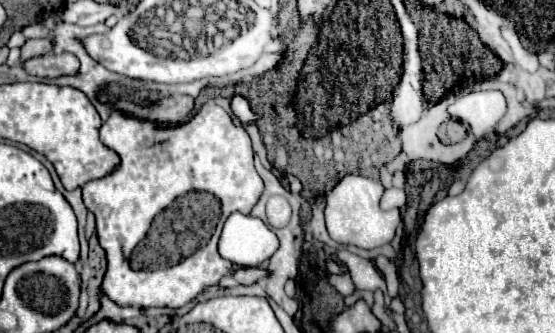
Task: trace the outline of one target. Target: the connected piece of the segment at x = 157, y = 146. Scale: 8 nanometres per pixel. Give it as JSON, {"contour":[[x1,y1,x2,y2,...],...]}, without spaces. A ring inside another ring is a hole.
{"contour":[[204,104,198,114,180,124,180,126,168,126,168,130,158,130,160,126,152,126,152,122,136,122,136,118,120,118,120,114,110,114,110,118,102,124,100,128,100,140,102,144,106,144,110,150,114,150,118,156,120,156,120,166,108,174,106,178,100,178,100,180,92,180,88,184,82,186,82,194,84,194,84,204,90,212,94,212,94,218,96,218,96,224,98,224,98,230,96,230,96,236,98,236,98,242,102,246,102,250,106,252,106,274,104,274,104,280,102,280,102,292,118,306,134,306,134,308,152,308,152,306,158,306,158,308,182,308,186,306,188,302,196,300,196,296,212,286,212,284,218,284,228,272,232,272,232,262,220,258,218,250,216,250,216,244,218,244,218,236,220,236,220,230,222,230,222,224,224,220,228,218,228,214,232,214,234,210,242,212,242,214,248,214,252,210,252,206,258,202,260,198,260,176,254,168,254,156,252,156,252,144,250,144,250,138,244,130,244,126,240,122,234,122,232,116,222,110,220,106,216,104],[164,210,164,250,150,250,148,254,140,254,136,252,136,246,138,242,146,236,152,220,156,218,156,214]]}

